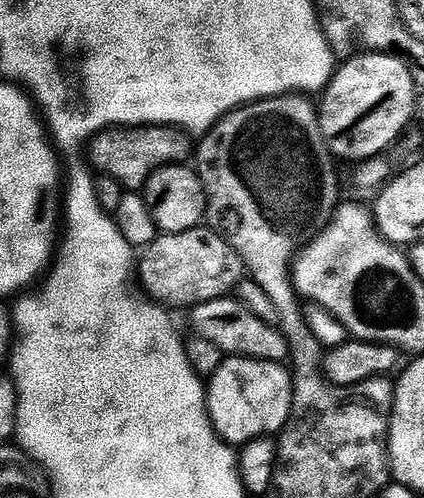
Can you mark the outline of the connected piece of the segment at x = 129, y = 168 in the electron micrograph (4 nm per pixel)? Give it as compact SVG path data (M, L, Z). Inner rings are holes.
M117 126L97 133L88 145L92 167L102 176L110 176L126 190L144 189L149 176L168 164L180 164L191 156L190 137L179 128L168 126ZM93 144L93 145L92 145ZM93 159L93 160L92 160ZM97 168L98 169L97 169Z

